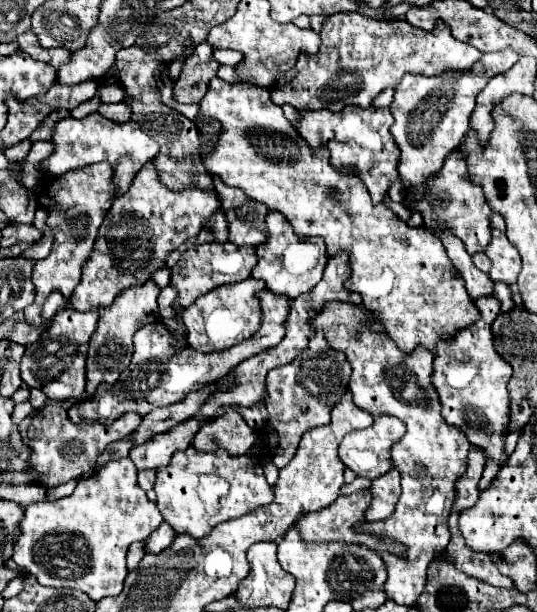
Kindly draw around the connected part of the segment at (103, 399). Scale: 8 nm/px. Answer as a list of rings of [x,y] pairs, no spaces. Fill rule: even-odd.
[[[261,291],[259,293],[261,301],[261,327],[253,337],[249,337],[245,343],[239,343],[237,347],[229,347],[225,353],[197,353],[189,345],[185,347],[175,347],[175,337],[169,333],[165,323],[155,321],[143,325],[135,335],[133,335],[133,359],[131,365],[121,373],[119,381],[115,385],[101,385],[97,393],[81,403],[75,403],[69,409],[69,417],[75,423],[83,421],[97,421],[97,423],[113,423],[117,417],[123,413],[139,413],[147,415],[155,407],[165,407],[181,401],[185,395],[191,391],[197,391],[199,387],[205,387],[221,375],[227,375],[237,363],[247,359],[249,355],[257,355],[265,351],[267,347],[275,347],[283,335],[283,323],[289,311],[289,301],[273,295],[271,291]]]

